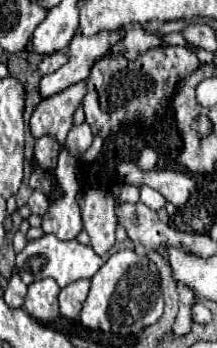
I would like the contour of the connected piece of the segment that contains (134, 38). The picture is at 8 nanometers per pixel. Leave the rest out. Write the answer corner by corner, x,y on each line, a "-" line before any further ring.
133,27
133,29
127,29
125,37
119,43
115,43
111,51
123,53
125,57
135,59
139,53
159,47
159,43
161,43
161,37
155,35
153,31
143,31
141,27

